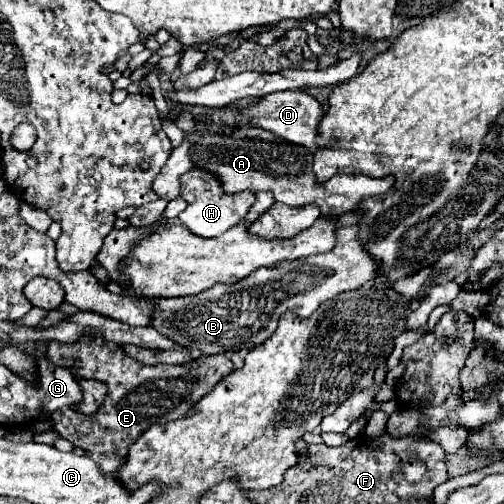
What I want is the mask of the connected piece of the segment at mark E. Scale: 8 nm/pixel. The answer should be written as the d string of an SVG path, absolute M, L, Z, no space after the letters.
M84 335L78 343L58 343L52 341L48 345L48 355L54 363L60 363L64 357L74 357L78 365L78 375L82 379L98 379L108 385L108 397L96 415L84 415L78 411L58 411L52 415L54 429L62 435L62 439L72 441L76 447L86 449L86 453L102 463L104 471L110 475L118 473L122 465L126 465L128 447L154 423L168 423L186 415L202 395L208 395L226 375L234 371L228 355L202 355L182 365L154 365L146 367L134 363L124 349L116 343L104 341L102 337Z

